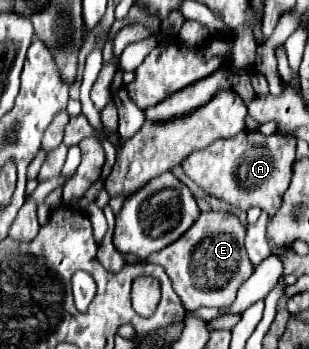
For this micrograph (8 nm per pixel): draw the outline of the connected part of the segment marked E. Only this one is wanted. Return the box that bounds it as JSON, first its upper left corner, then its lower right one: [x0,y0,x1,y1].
[148,210,254,310]

